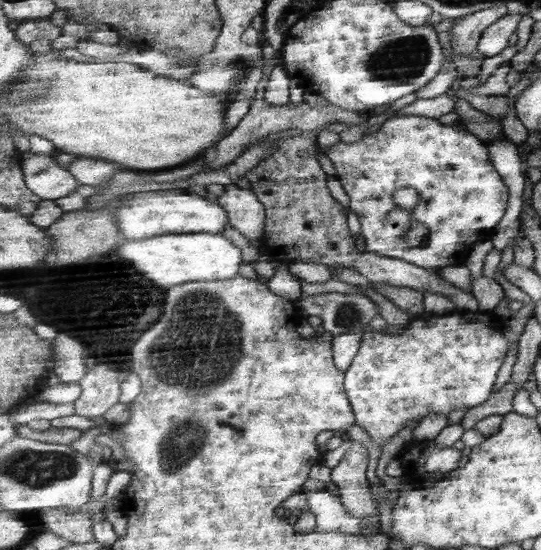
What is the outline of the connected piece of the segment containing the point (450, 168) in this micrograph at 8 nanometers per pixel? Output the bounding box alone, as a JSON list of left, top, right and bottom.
[324,116,512,271]

